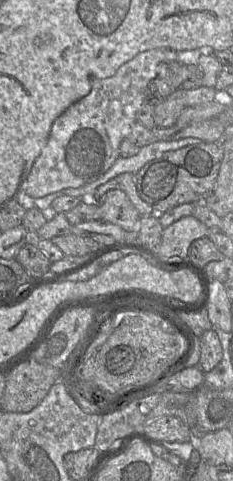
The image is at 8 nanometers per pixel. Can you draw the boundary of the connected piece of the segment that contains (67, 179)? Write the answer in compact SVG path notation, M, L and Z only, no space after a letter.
M157 48L157 49L150 49L144 52L141 52L137 54L133 59L130 61L122 64L117 72L108 78L104 79L98 79L92 83L91 91L89 94L78 100L77 102L70 105L52 124L49 137L47 139L47 142L45 146L43 147L41 153L36 158L36 160L33 163L33 166L30 170L30 173L26 180L22 183L22 191L25 192L30 197L36 199L36 198L42 198L46 195L61 191L63 189L67 188L79 188L82 187L90 182L93 182L97 178L99 178L101 175L103 175L117 160L118 157L120 157L119 153L119 147L120 144L124 139L127 138L129 135L132 126L136 123L137 119L137 113L140 110L141 106L144 104L144 102L147 99L147 95L149 93L149 87L151 84L151 81L156 77L158 66L167 61L166 59L166 51L171 49L163 49L163 48Z

